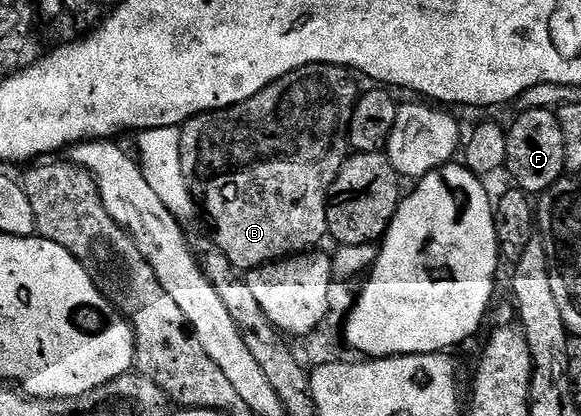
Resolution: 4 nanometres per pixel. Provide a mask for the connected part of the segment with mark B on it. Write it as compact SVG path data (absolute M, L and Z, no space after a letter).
M313 63L311 67L302 67L277 79L272 85L268 85L256 97L248 97L248 101L240 101L236 105L226 107L222 111L208 111L204 115L196 115L187 123L181 124L182 144L180 145L180 157L184 177L188 181L188 189L195 200L206 210L208 218L214 222L212 238L217 243L224 257L232 261L232 265L239 273L255 271L257 267L263 267L266 263L276 263L279 259L287 258L295 253L306 253L323 238L327 238L326 230L326 202L330 196L332 185L340 173L340 169L346 163L351 154L350 146L350 122L354 107L358 104L360 87L354 84L355 76L347 68L337 67L331 63Z

